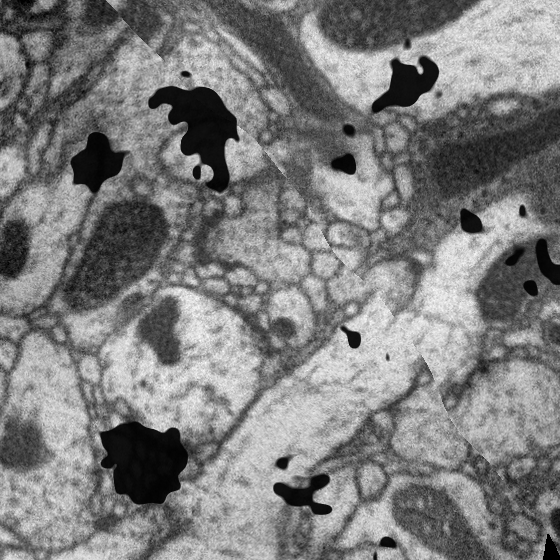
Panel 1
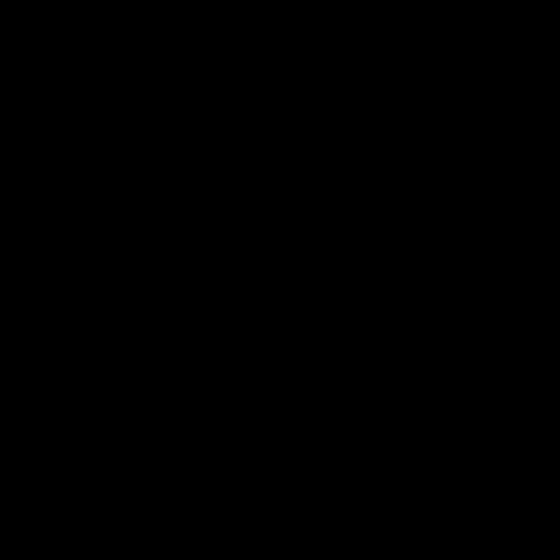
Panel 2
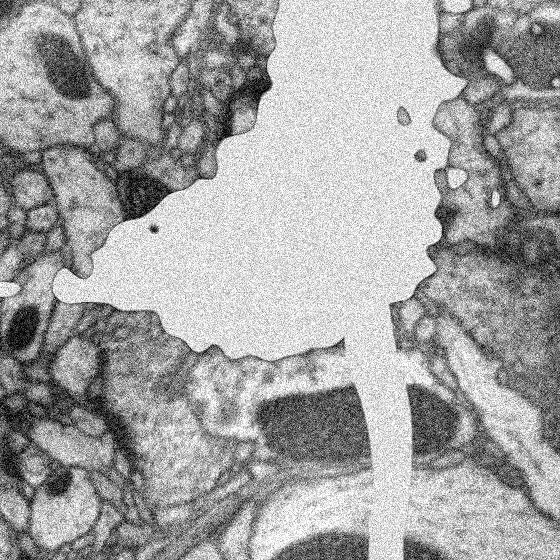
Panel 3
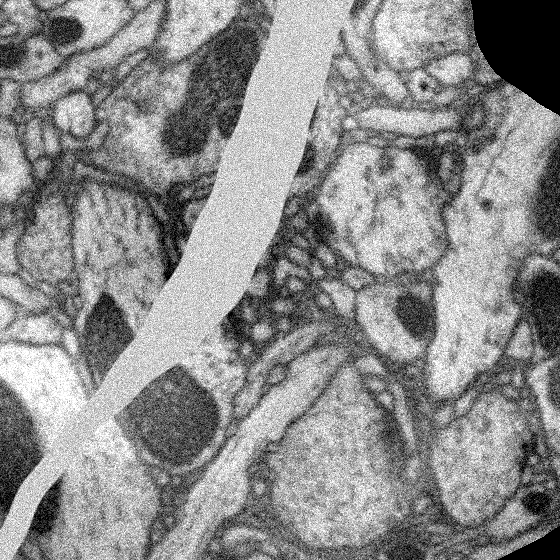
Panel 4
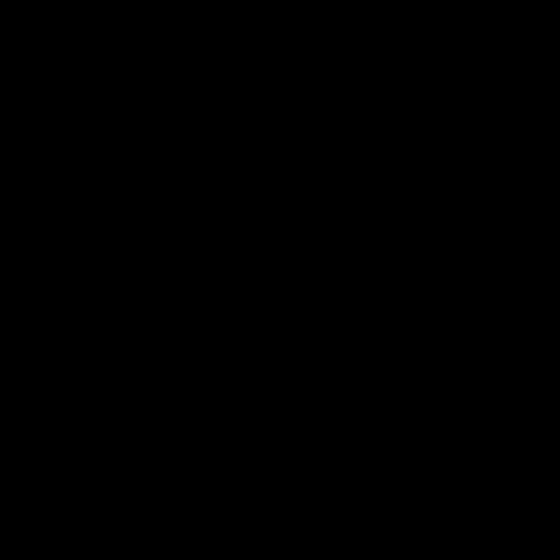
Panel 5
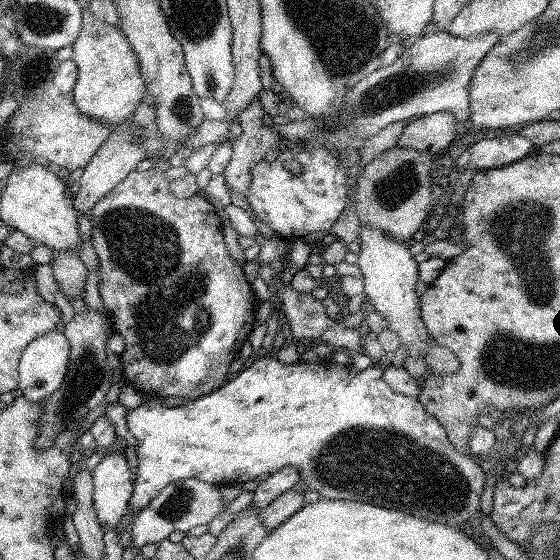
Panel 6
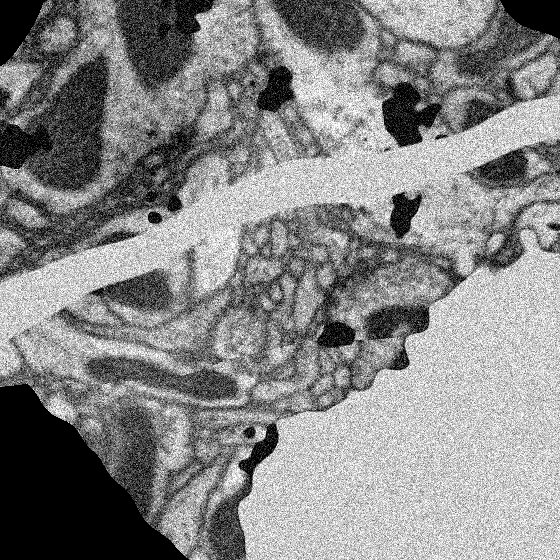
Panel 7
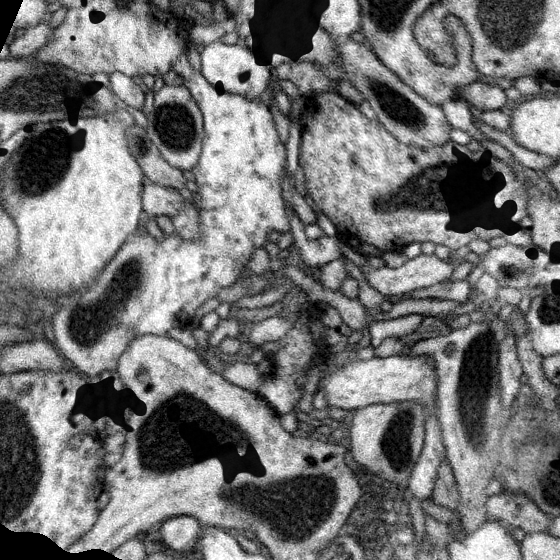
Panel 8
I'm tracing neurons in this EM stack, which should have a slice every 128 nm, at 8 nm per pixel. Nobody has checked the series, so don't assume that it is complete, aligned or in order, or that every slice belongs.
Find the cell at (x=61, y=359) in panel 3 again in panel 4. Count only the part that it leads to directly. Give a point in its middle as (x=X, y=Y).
(x=76, y=114)

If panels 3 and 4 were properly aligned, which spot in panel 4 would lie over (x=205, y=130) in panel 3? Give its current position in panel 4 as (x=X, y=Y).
(x=378, y=125)

